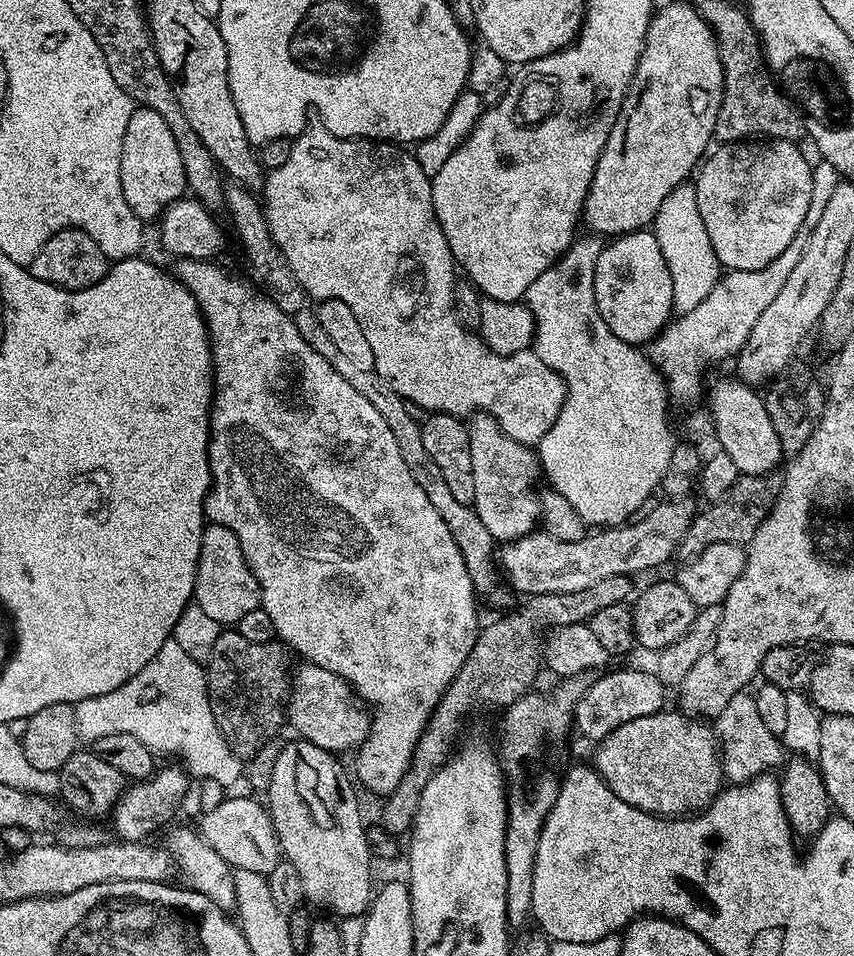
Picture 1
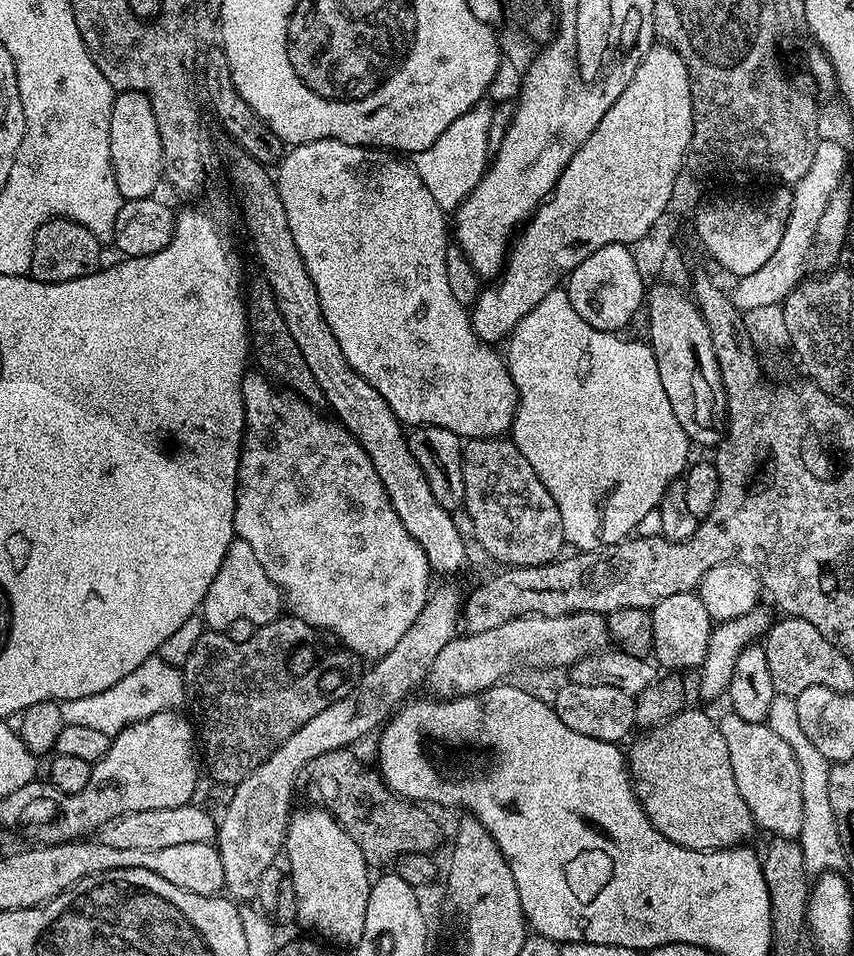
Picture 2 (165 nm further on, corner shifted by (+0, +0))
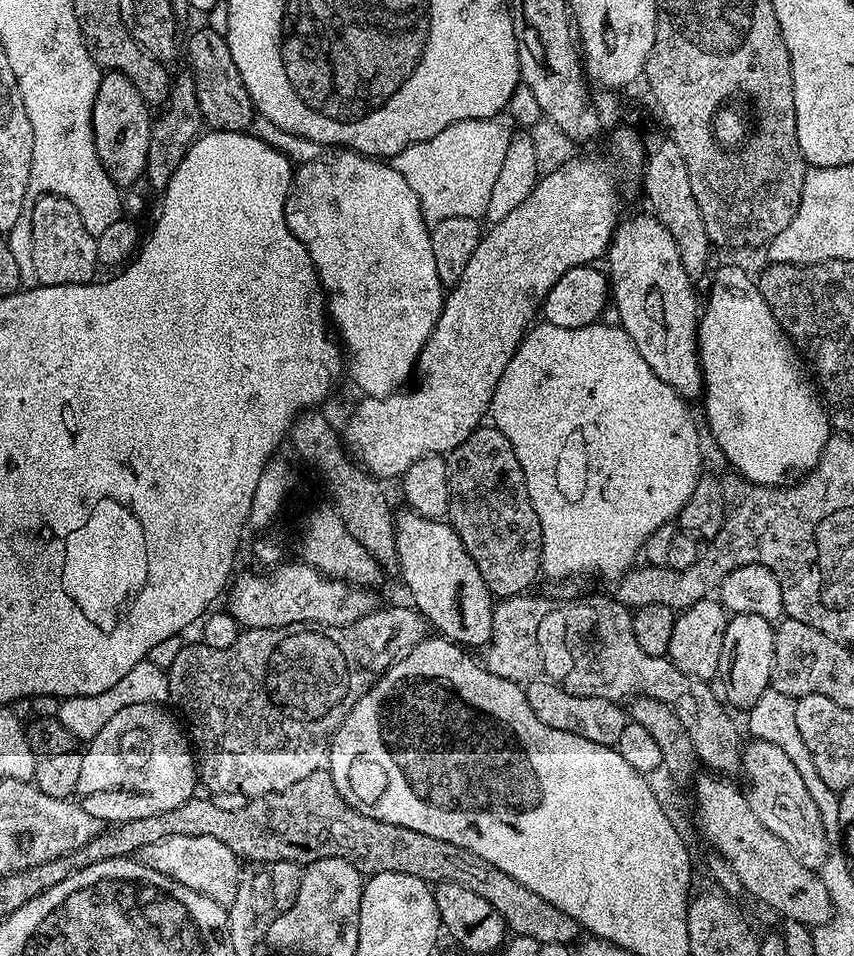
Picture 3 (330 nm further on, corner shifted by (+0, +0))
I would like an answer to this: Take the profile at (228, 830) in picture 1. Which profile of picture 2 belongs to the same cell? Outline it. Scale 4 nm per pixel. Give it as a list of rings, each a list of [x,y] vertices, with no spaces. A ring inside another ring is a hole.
[[[189,802],[170,810],[138,810],[106,822],[98,830],[98,840],[118,850],[162,850],[186,842],[212,842],[218,836],[218,824],[207,807]]]

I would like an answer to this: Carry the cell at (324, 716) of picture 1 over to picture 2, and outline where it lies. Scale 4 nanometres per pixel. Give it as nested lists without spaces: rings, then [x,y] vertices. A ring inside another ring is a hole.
[[[571,612],[569,616],[523,616],[506,622],[506,626],[482,630],[482,634],[457,634],[453,640],[446,642],[446,646],[442,646],[442,650],[438,650],[426,684],[440,698],[475,696],[507,681],[517,670],[564,670],[584,656],[607,649],[609,644],[607,619],[598,612]]]

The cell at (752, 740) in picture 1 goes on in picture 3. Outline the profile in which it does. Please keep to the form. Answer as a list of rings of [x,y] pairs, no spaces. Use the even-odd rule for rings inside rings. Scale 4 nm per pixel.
[[[755,738],[743,745],[740,762],[742,776],[748,779],[746,795],[754,814],[758,814],[758,822],[762,822],[770,834],[778,834],[778,838],[786,842],[786,850],[790,850],[802,866],[819,869],[820,863],[830,855],[830,838],[824,832],[822,814],[818,814],[818,806],[814,798],[810,798],[810,790],[806,790],[806,782],[802,782],[802,774],[798,774],[794,762],[790,762],[780,746]]]

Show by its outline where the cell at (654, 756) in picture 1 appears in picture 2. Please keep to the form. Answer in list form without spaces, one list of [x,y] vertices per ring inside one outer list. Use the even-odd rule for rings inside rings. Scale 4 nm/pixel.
[[[692,706],[685,707],[684,711],[674,714],[665,724],[659,724],[656,728],[647,729],[643,734],[635,737],[636,745],[632,748],[632,753],[627,753],[628,771],[632,778],[632,791],[636,793],[636,799],[640,801],[642,810],[646,818],[663,836],[670,838],[678,846],[686,846],[690,850],[702,850],[712,852],[715,848],[735,848],[748,842],[752,836],[752,831],[757,831],[758,825],[753,820],[742,794],[738,794],[738,782],[734,782],[734,766],[730,766],[730,750],[726,750],[726,738],[722,738],[722,730],[715,719],[711,720],[704,712]]]

